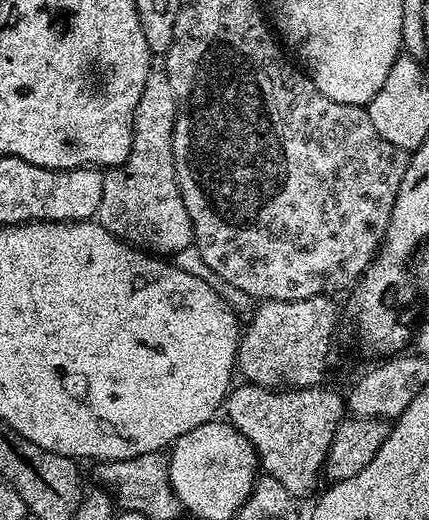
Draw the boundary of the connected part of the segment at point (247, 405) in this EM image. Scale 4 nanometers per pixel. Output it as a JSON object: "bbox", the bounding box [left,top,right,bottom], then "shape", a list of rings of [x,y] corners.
{"bbox":[224,383,348,499],"shape":[[[241,383],[242,385],[235,384],[230,392],[226,394],[224,402],[224,417],[231,425],[235,425],[240,431],[240,435],[244,435],[252,443],[252,447],[258,456],[258,464],[272,479],[276,479],[280,483],[284,483],[284,487],[290,492],[295,499],[303,499],[302,497],[313,498],[315,496],[314,488],[318,485],[318,477],[320,481],[320,474],[323,472],[326,464],[326,456],[330,450],[332,439],[336,435],[336,427],[344,419],[344,414],[347,412],[348,405],[342,397],[334,389],[326,389],[327,387],[311,387],[308,389],[284,389],[281,391],[271,391],[260,387],[259,385],[252,385],[249,383]]]}

